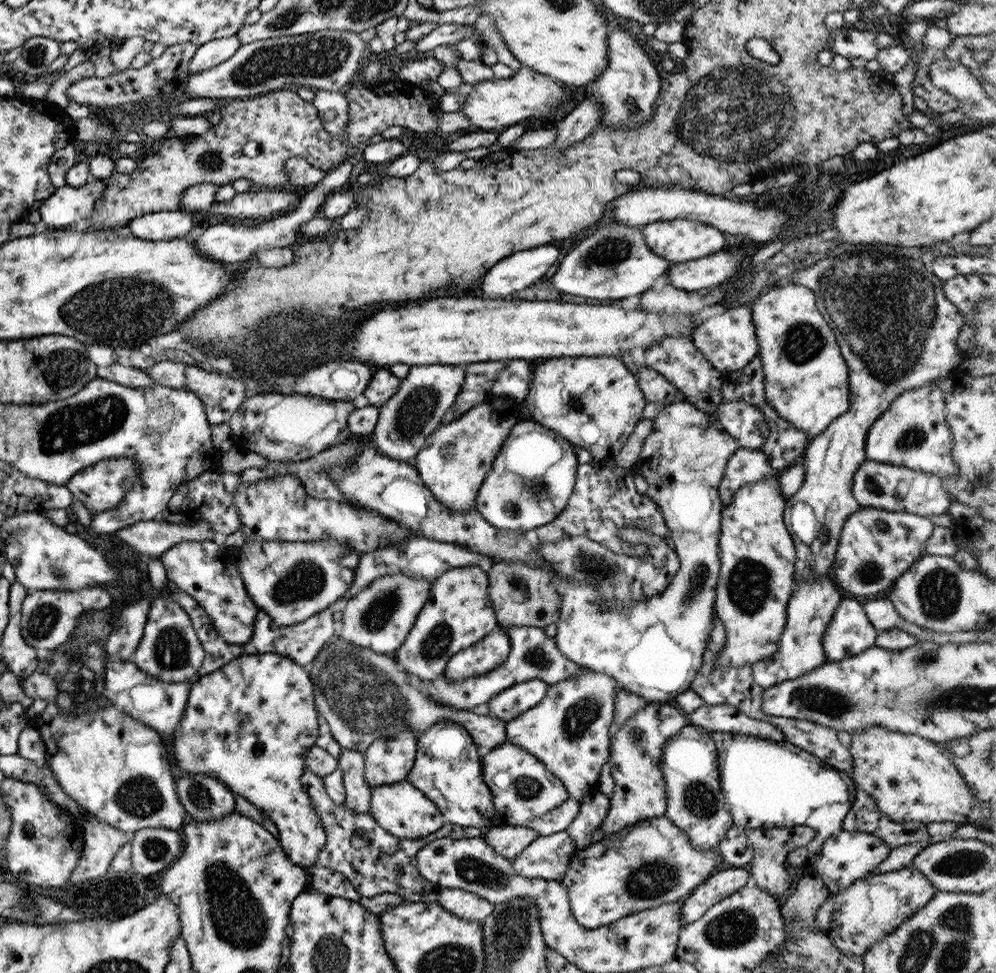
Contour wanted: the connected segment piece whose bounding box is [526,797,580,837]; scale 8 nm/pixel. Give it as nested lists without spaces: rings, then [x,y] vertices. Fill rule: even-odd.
[[[567,797],[559,806],[539,818],[530,820],[526,826],[537,831],[539,836],[566,830],[569,823],[576,817],[580,801]]]

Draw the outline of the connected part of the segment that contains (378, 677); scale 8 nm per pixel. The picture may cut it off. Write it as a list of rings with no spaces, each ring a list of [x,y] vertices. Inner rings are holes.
[[[333,635],[319,649],[319,652],[315,655],[315,658],[312,658],[306,669],[309,680],[311,680],[313,703],[317,707],[317,713],[327,722],[331,738],[334,738],[335,742],[344,749],[363,752],[363,750],[367,750],[369,743],[376,738],[395,736],[398,732],[404,730],[412,730],[419,735],[439,720],[451,720],[467,730],[480,757],[487,754],[488,750],[507,742],[505,740],[505,722],[493,715],[484,714],[482,711],[455,710],[455,708],[441,706],[441,704],[435,706],[434,700],[417,689],[414,680],[406,675],[406,672],[393,658],[387,657],[385,654],[377,654],[369,649],[361,649],[353,643],[344,641],[339,636]]]

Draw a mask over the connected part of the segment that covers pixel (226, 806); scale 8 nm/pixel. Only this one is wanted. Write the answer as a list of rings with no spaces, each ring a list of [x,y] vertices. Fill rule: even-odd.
[[[184,772],[175,786],[178,801],[190,820],[215,821],[234,810],[234,794],[214,776]]]

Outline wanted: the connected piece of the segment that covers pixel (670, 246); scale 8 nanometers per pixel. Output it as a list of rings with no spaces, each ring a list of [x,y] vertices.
[[[687,219],[650,222],[641,227],[645,246],[670,264],[697,260],[726,247],[727,237],[712,226]]]

